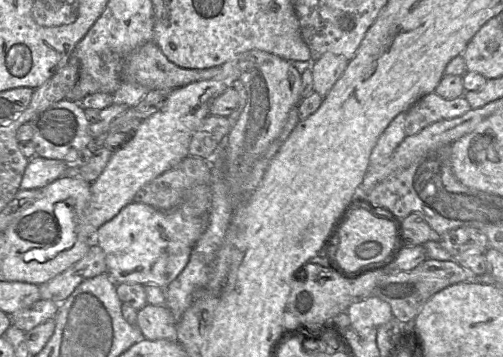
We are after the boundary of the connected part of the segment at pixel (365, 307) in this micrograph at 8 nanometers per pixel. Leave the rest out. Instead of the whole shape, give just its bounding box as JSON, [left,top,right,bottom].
[346,296,393,332]

